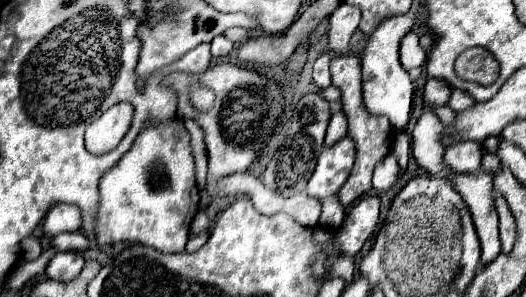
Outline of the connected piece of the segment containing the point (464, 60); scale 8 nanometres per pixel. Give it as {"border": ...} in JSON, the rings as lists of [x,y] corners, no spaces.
{"border":[[[469,48],[455,60],[455,72],[463,80],[489,84],[499,76],[499,62],[485,48]]]}

